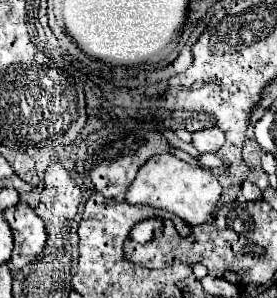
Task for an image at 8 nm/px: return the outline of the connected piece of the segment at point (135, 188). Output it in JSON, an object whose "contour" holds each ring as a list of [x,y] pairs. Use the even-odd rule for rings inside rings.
{"contour":[[[164,152],[150,158],[138,170],[134,182],[126,190],[126,200],[130,204],[148,204],[154,208],[164,208],[176,214],[178,218],[182,218],[188,226],[196,226],[196,224],[204,224],[212,216],[220,200],[220,192],[222,192],[222,186],[210,170],[200,168],[196,164],[188,164]]]}

